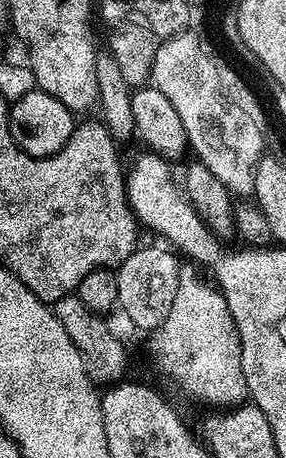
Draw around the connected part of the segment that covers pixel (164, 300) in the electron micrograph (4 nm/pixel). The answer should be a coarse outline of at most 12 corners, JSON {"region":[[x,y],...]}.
{"region":[[138,247],[115,270],[119,310],[155,331],[172,309],[178,255]]}

